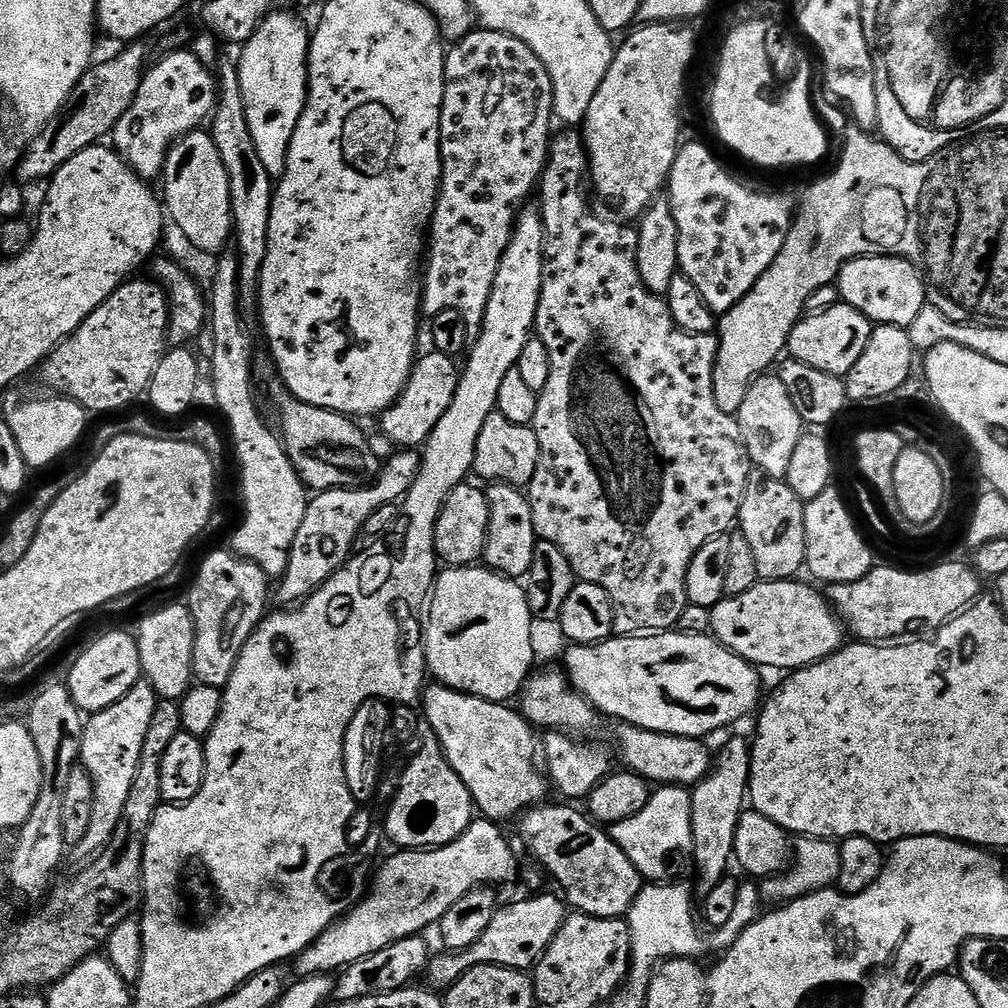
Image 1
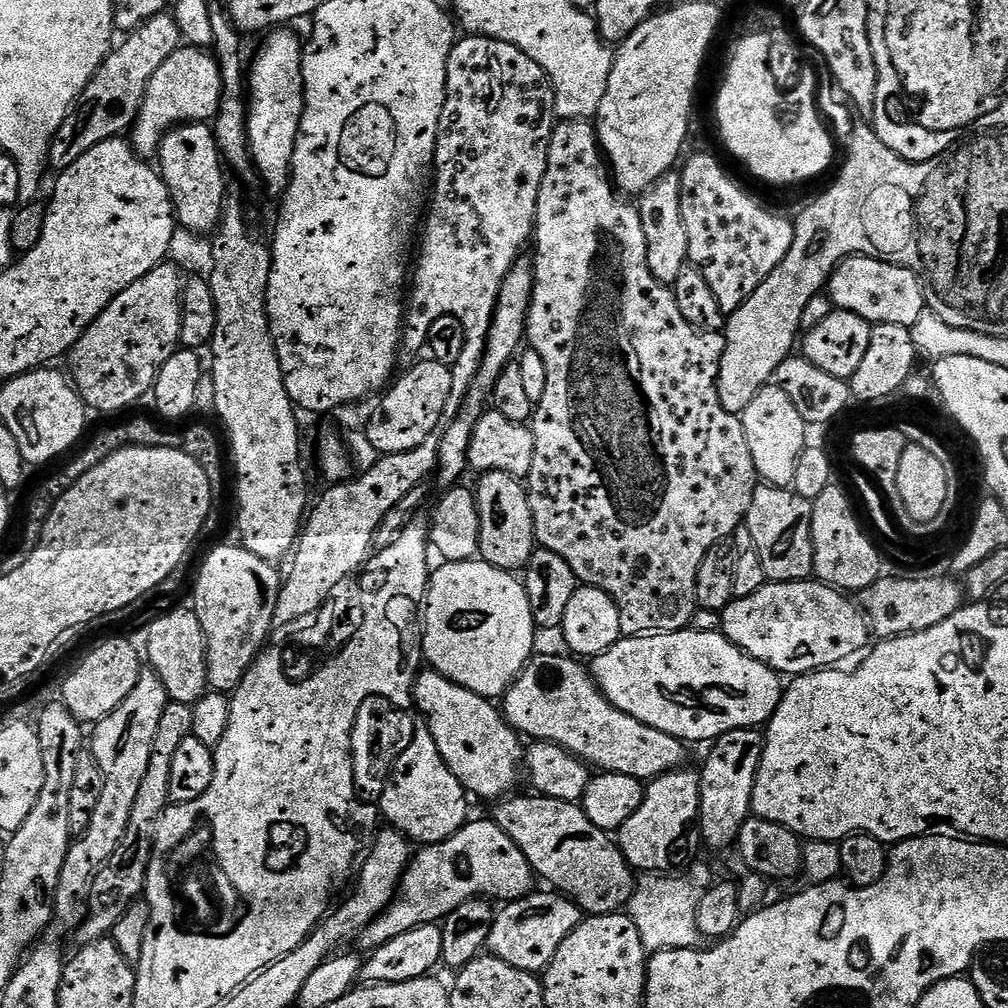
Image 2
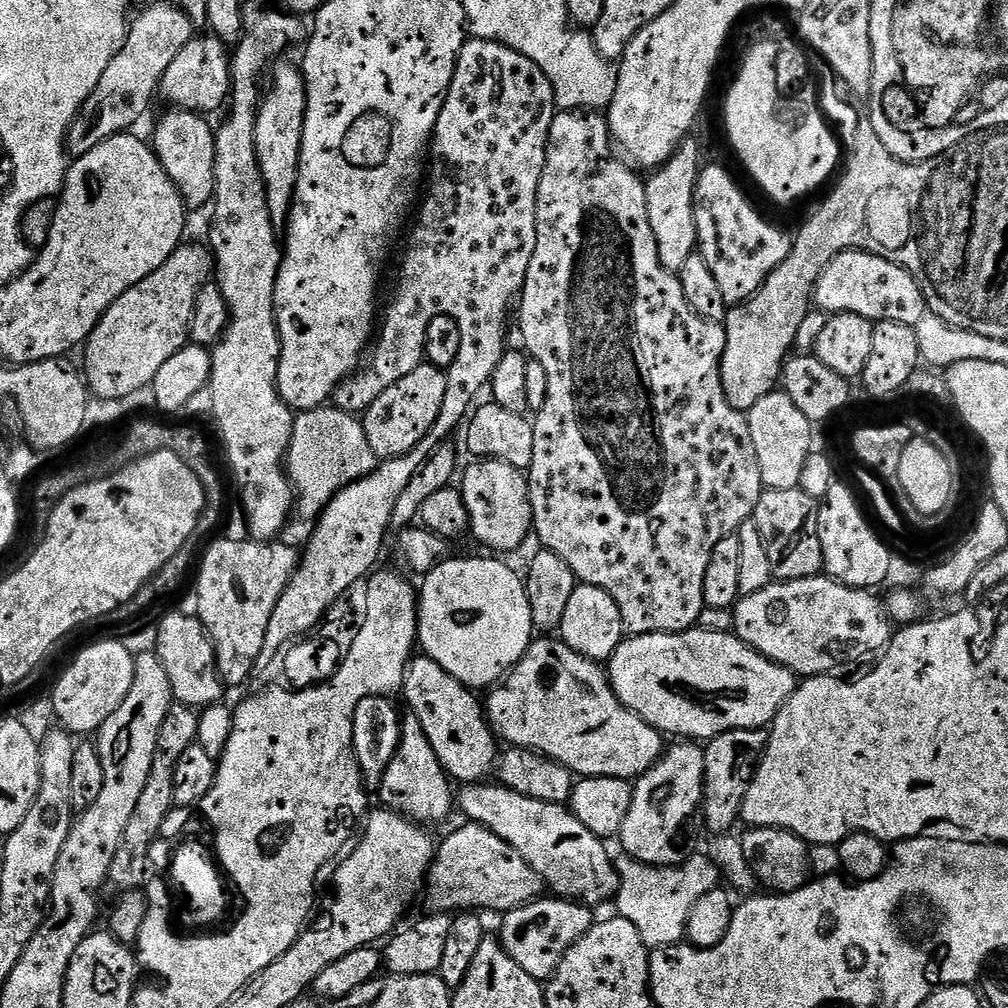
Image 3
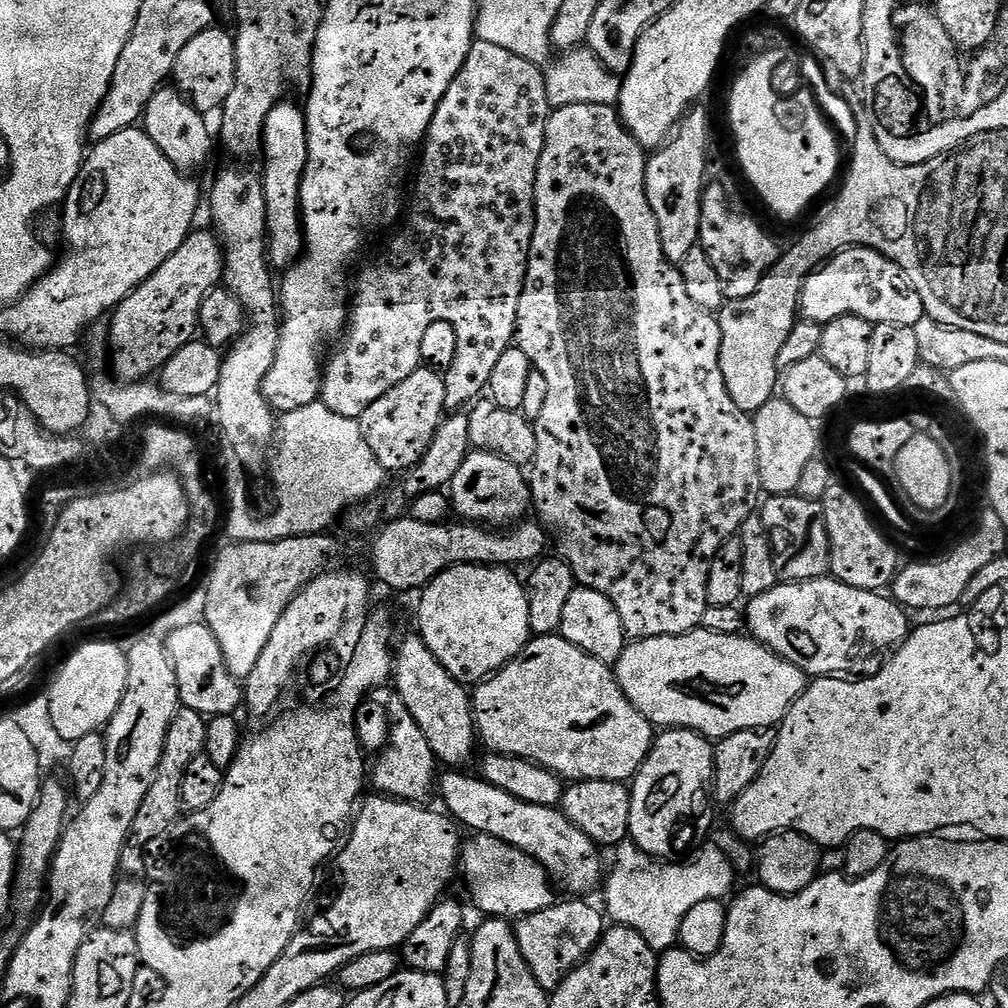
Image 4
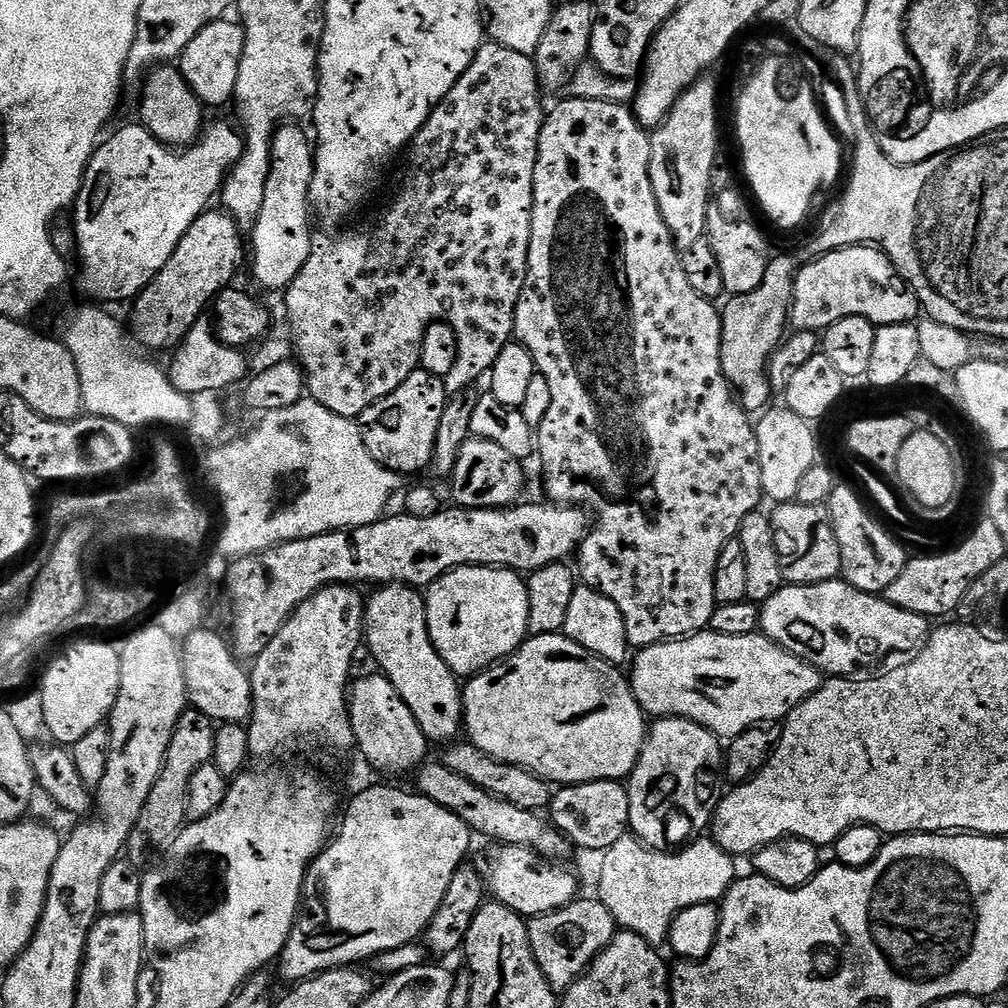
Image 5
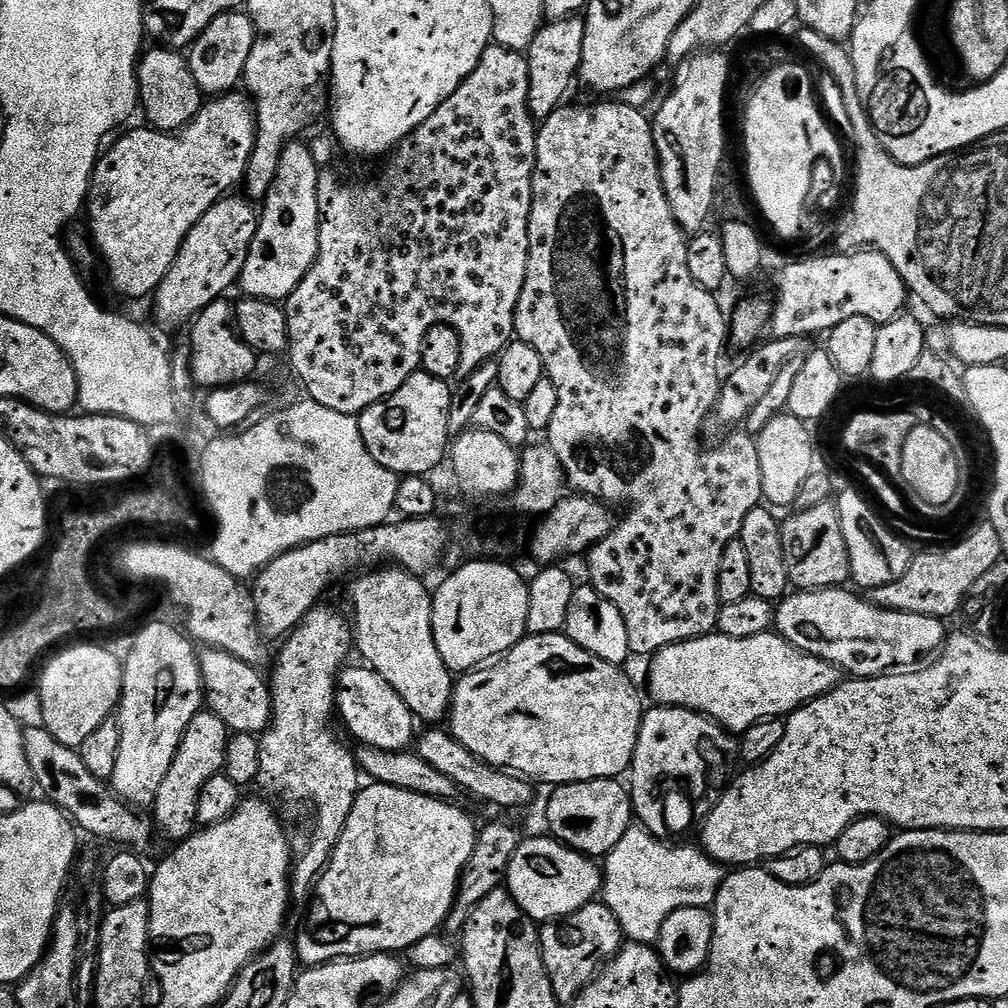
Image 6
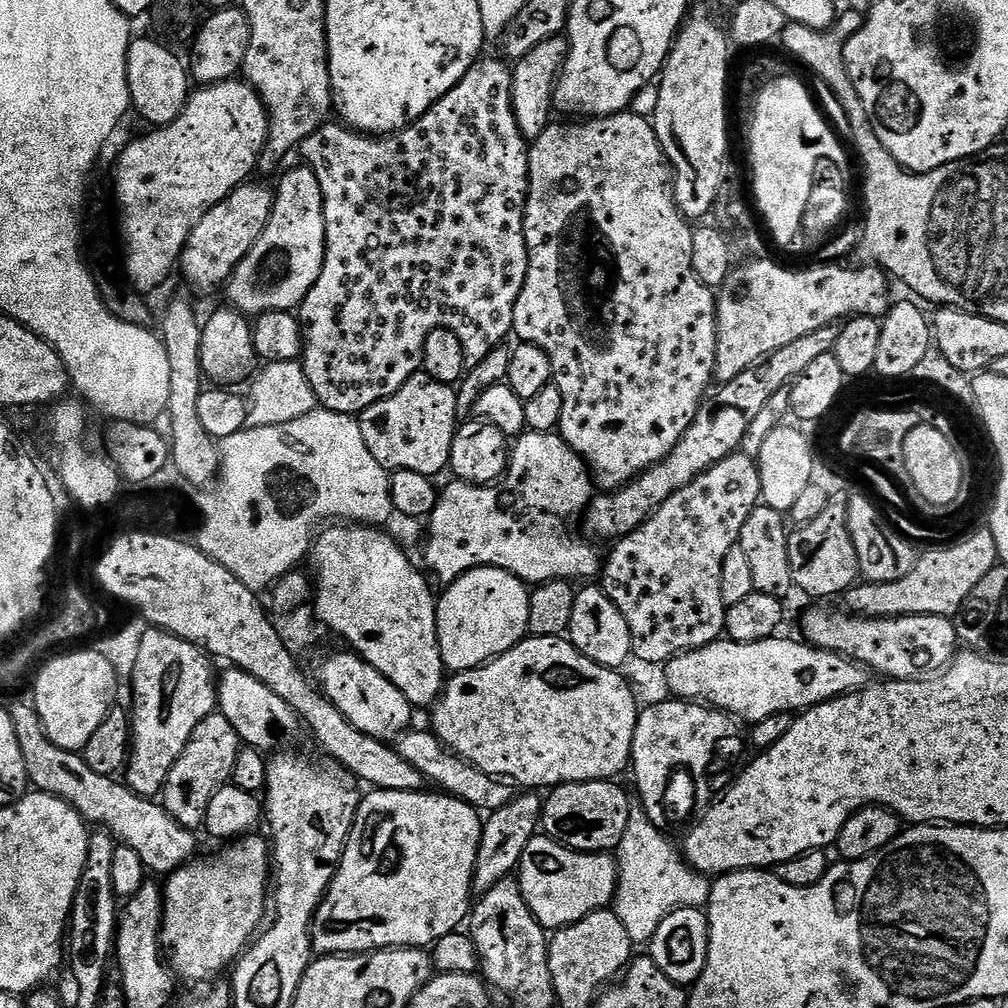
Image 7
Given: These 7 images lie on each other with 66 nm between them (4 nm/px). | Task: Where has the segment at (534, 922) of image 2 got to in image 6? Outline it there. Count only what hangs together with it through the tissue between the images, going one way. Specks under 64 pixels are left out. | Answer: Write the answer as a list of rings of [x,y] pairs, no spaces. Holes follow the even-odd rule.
[[[602,902],[582,906],[573,916],[553,920],[540,928],[540,949],[546,974],[554,986],[557,1005],[570,1006],[596,973],[620,951],[626,937],[618,918]]]

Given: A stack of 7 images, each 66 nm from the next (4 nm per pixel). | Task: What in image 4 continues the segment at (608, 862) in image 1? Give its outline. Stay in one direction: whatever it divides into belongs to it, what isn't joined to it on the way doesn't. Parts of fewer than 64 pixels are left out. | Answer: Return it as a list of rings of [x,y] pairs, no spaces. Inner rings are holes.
[[[448,770],[445,776],[444,773],[440,776],[438,796],[444,799],[447,815],[465,829],[473,828],[473,833],[493,836],[522,850],[540,863],[553,881],[560,883],[561,880],[572,891],[569,893],[588,894],[584,892],[601,887],[600,856],[596,853],[599,852],[598,845],[582,834],[578,826],[570,823],[559,807],[547,808],[534,806],[534,802],[522,802],[514,798],[514,794],[506,794],[506,790],[498,790],[498,786],[490,786],[479,775],[467,776],[464,770]]]

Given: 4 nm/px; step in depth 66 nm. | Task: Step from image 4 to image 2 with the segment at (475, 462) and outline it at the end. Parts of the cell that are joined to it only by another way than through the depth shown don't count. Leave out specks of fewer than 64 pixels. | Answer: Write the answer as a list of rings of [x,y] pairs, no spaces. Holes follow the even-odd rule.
[[[486,472],[477,480],[480,481],[474,484],[474,491],[480,515],[479,559],[495,568],[519,573],[528,567],[528,559],[538,547],[528,489],[517,477],[505,472]]]

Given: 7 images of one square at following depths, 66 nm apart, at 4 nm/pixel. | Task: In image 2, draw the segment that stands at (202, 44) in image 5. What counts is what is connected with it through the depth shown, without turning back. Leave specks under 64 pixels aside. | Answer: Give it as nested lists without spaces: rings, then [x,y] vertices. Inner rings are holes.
[[[191,46],[177,48],[158,70],[154,70],[154,78],[146,86],[146,94],[142,98],[140,113],[136,115],[136,121],[130,129],[130,143],[136,155],[141,158],[152,158],[159,153],[160,143],[164,141],[164,135],[173,128],[189,122],[208,122],[213,119],[220,105],[222,94],[222,78],[218,70],[218,62],[211,51]]]

